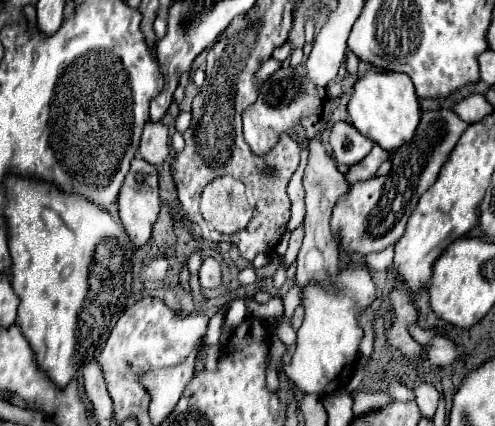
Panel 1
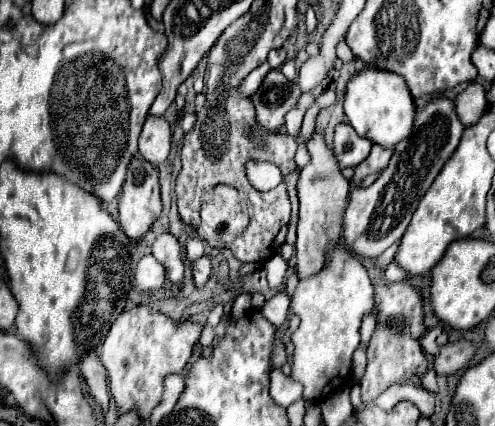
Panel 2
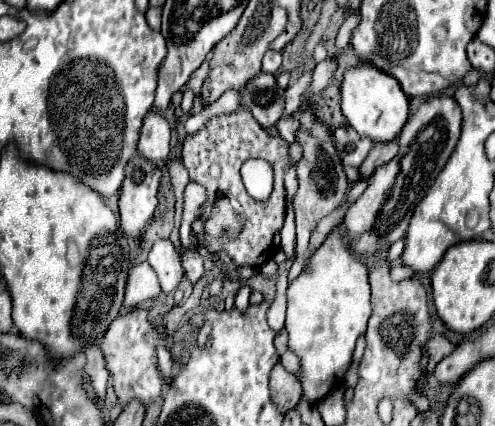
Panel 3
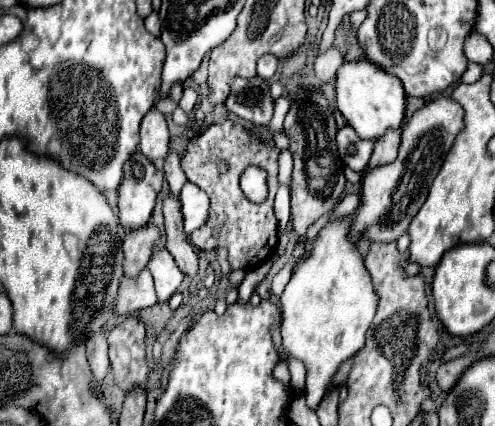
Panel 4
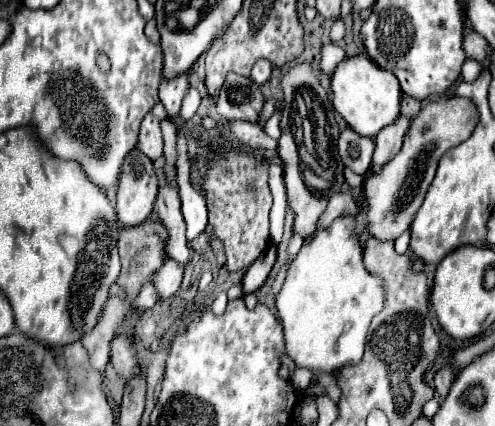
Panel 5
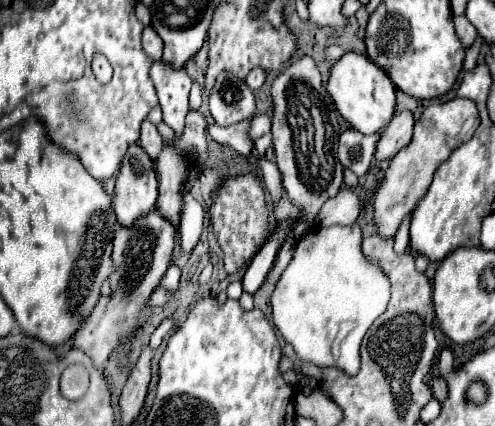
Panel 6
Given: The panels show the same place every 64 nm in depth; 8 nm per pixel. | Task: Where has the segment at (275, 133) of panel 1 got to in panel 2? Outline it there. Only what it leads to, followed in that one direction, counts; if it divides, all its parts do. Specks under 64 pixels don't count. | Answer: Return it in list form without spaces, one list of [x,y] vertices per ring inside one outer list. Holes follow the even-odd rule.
[[[270,70],[260,88],[252,94],[252,104],[256,110],[256,120],[266,130],[276,130],[284,124],[288,110],[296,106],[300,90],[294,82],[286,80],[280,70]]]

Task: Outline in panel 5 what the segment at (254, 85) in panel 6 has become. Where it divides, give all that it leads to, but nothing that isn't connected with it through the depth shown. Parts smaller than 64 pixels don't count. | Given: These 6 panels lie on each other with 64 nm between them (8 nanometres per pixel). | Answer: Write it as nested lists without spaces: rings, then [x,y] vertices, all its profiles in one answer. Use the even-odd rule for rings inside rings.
[[[264,60],[264,64],[254,64],[252,74],[250,74],[250,80],[254,84],[264,84],[270,78],[270,72],[272,72],[272,66]]]

